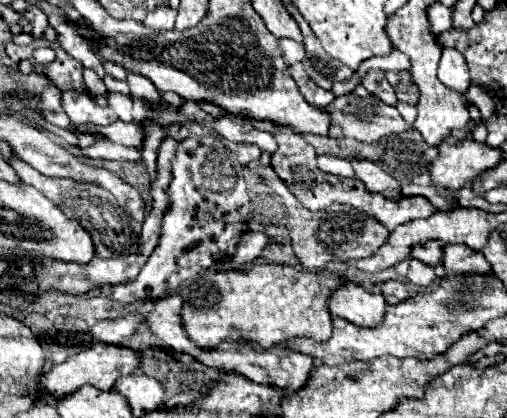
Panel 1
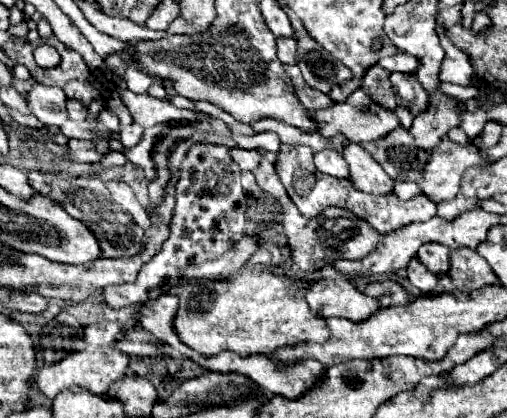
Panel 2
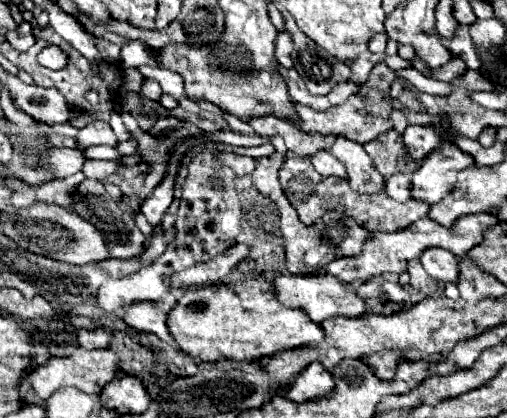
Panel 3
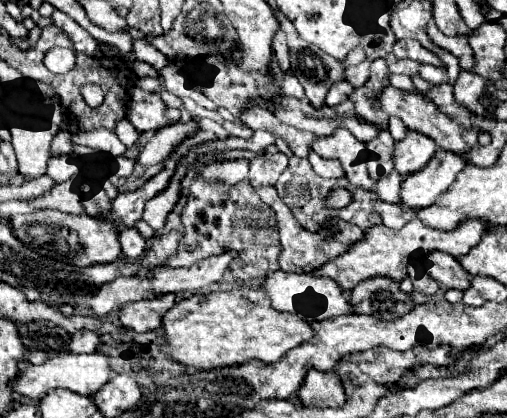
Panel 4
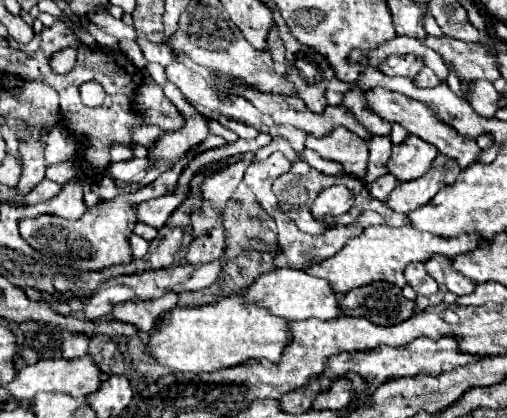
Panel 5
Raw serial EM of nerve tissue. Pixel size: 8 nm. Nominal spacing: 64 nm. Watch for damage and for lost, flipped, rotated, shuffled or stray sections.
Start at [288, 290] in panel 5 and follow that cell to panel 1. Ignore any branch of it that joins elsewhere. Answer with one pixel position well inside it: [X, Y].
[365, 310]

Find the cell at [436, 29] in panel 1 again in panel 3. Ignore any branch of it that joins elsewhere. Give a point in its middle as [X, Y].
[462, 11]

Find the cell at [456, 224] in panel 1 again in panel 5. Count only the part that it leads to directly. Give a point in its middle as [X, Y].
[381, 254]

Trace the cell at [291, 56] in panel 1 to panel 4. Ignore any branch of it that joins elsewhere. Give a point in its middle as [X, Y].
[279, 43]

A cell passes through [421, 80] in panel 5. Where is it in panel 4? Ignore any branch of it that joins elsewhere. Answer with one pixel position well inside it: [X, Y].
[438, 76]

